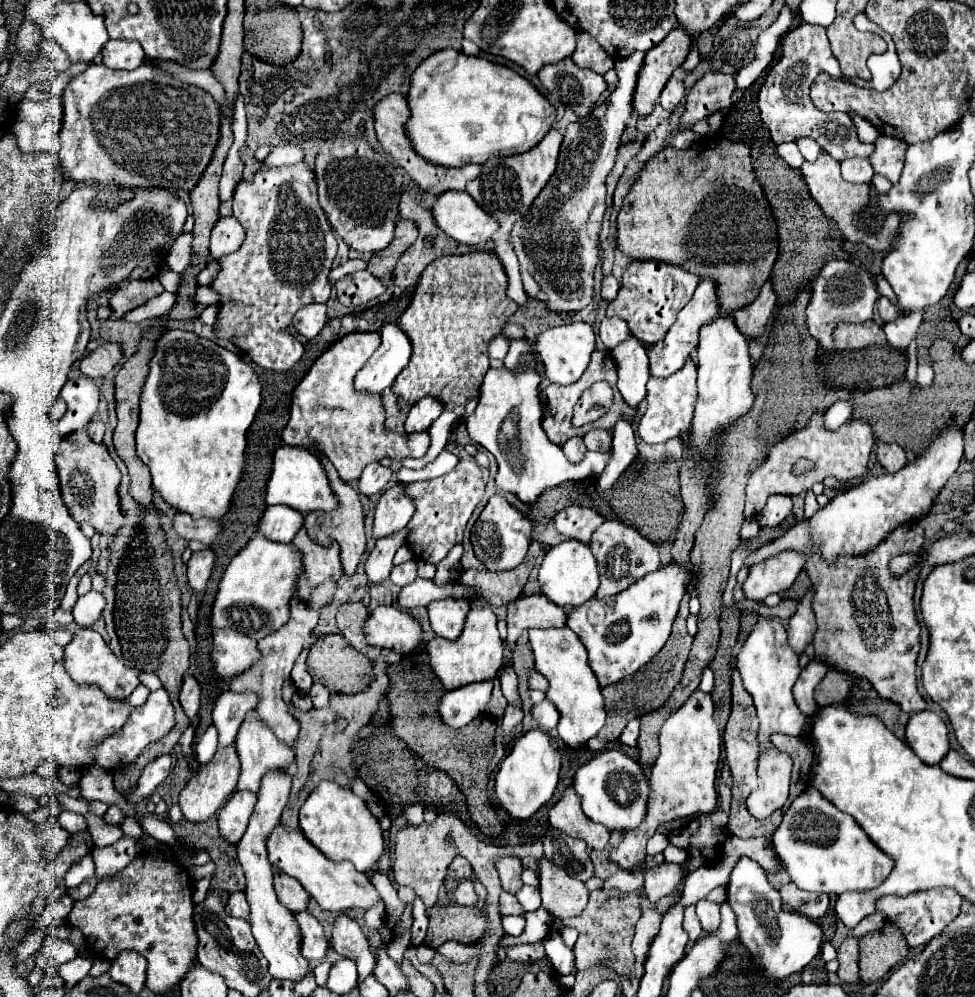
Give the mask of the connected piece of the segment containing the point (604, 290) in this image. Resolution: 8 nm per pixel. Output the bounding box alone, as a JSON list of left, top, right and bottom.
[601,275,619,299]

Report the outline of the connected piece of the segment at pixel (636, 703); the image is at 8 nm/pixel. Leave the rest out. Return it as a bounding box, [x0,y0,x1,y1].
[587,595,693,751]

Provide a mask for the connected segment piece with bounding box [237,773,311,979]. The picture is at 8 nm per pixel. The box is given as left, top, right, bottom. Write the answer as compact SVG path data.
M271 773L269 777L265 777L265 781L261 785L261 793L257 795L255 811L249 819L249 827L247 827L245 835L241 837L241 841L237 845L239 863L243 865L245 879L247 879L245 895L247 895L249 907L251 907L249 925L253 929L259 951L269 961L269 975L271 977L281 977L281 979L301 977L301 973L309 973L309 969L311 969L309 961L303 961L303 957L299 953L301 939L299 939L299 933L297 933L297 923L293 921L291 911L287 911L275 897L273 875L271 875L273 871L271 871L271 863L267 859L267 839L269 839L271 831L277 827L281 811L287 805L289 789L291 789L291 775Z

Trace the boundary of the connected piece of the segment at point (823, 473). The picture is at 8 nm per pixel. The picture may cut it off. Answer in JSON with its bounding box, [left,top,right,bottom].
[745,413,875,517]

